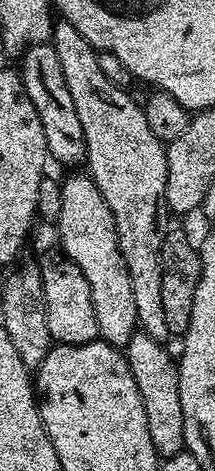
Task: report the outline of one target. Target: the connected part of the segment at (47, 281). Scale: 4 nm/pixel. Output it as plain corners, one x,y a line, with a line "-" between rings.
55,251
38,260
46,298
46,326
50,326
50,334
56,344
89,344
100,334
98,318
94,318
94,302
90,298
90,282
86,282
86,274
78,270
71,258
63,251

